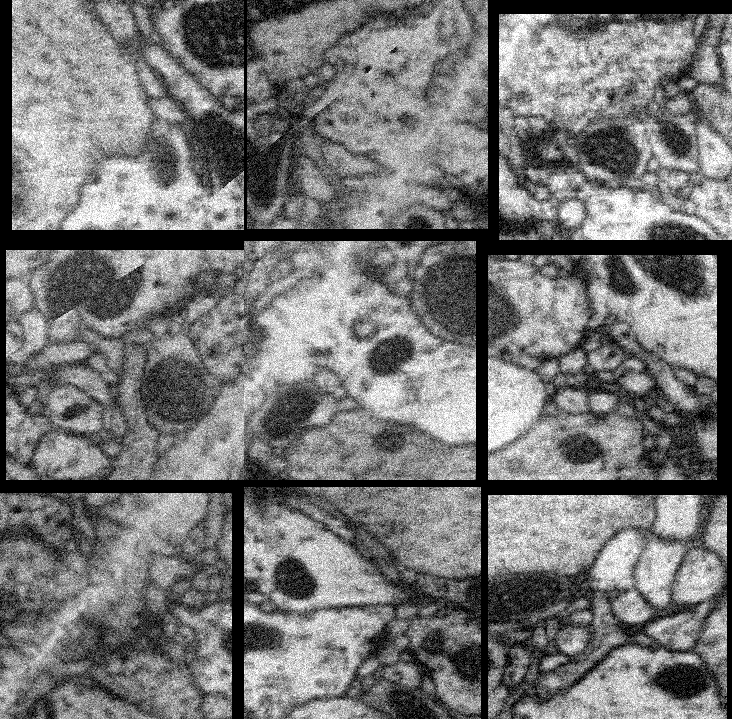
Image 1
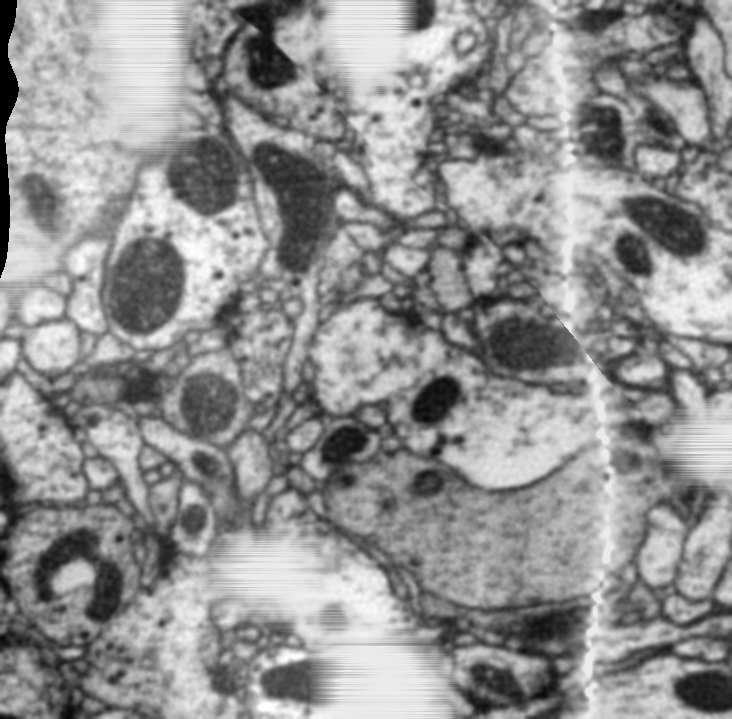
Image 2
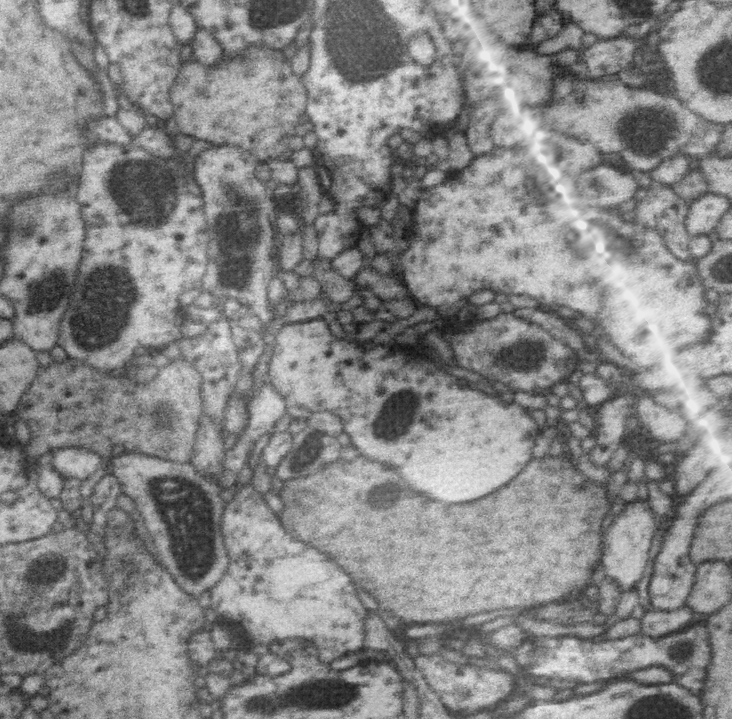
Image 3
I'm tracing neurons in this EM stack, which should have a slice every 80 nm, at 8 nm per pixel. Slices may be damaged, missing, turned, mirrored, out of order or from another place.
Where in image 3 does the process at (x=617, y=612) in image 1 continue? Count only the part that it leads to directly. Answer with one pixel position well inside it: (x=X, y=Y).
(x=658, y=624)

